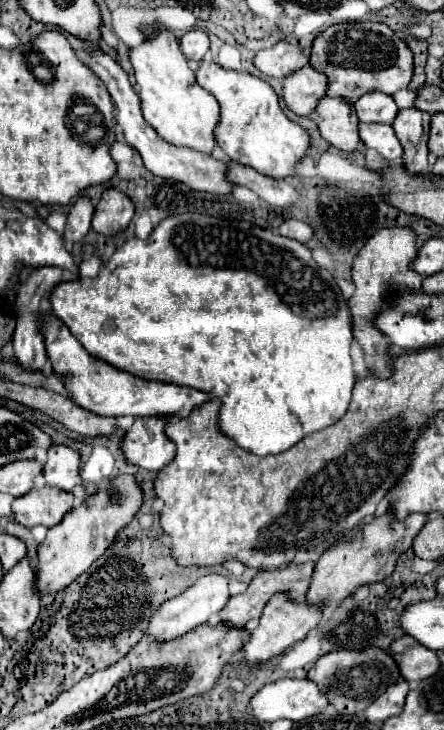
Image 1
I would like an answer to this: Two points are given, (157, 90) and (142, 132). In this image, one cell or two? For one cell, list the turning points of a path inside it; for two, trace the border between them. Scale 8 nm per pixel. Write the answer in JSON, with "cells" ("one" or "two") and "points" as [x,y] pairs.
{"cells":"two","points":[[134,86],[140,98],[142,117],[145,117],[145,120],[153,126],[158,137],[163,137],[170,145],[186,146],[186,149],[194,150]]}

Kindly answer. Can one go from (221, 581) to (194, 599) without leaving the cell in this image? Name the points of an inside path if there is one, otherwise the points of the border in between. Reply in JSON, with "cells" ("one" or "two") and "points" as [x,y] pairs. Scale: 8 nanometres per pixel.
{"cells":"one","points":[[207,592]]}

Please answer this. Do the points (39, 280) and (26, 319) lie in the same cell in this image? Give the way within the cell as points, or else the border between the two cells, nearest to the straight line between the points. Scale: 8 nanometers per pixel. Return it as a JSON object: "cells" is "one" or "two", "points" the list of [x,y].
{"cells":"one","points":[[25,299]]}

